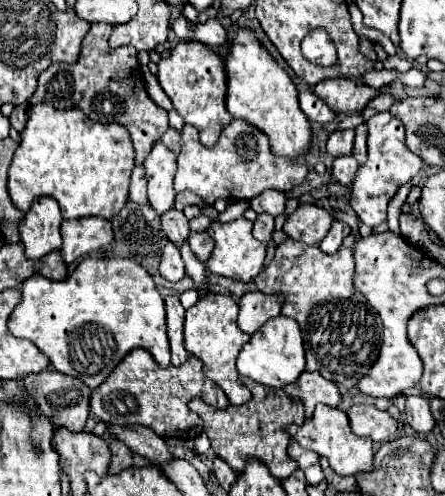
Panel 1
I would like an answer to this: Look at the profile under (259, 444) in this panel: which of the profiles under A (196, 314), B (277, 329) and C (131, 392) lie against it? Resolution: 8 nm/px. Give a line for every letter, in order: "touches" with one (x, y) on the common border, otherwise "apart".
A: touches (241, 404)
B: touches (274, 387)
C: touches (207, 403)

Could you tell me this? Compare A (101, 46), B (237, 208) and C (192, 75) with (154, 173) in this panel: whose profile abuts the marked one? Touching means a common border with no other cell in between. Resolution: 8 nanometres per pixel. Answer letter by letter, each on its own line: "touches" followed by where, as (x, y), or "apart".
A: touches (150, 151)
B: apart
C: apart

